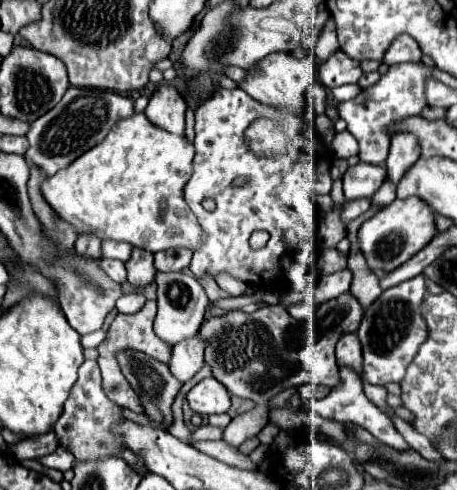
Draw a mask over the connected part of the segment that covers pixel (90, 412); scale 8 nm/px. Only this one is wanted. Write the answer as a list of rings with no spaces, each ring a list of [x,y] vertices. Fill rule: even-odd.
[[[85,359],[79,367],[79,377],[65,401],[63,415],[55,423],[55,431],[57,431],[57,437],[61,439],[61,445],[67,445],[73,451],[77,461],[83,461],[83,459],[89,461],[95,457],[113,457],[115,453],[125,449],[123,445],[119,445],[119,439],[111,433],[111,425],[121,419],[123,417],[119,413],[119,407],[113,401],[107,401],[107,397],[103,397],[97,361]]]

